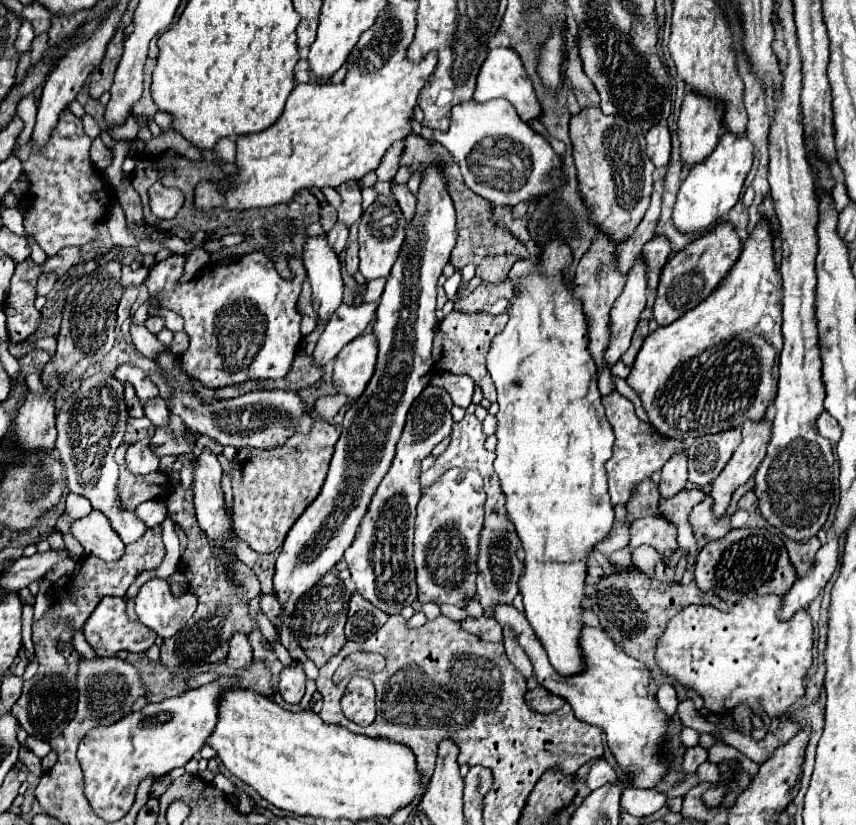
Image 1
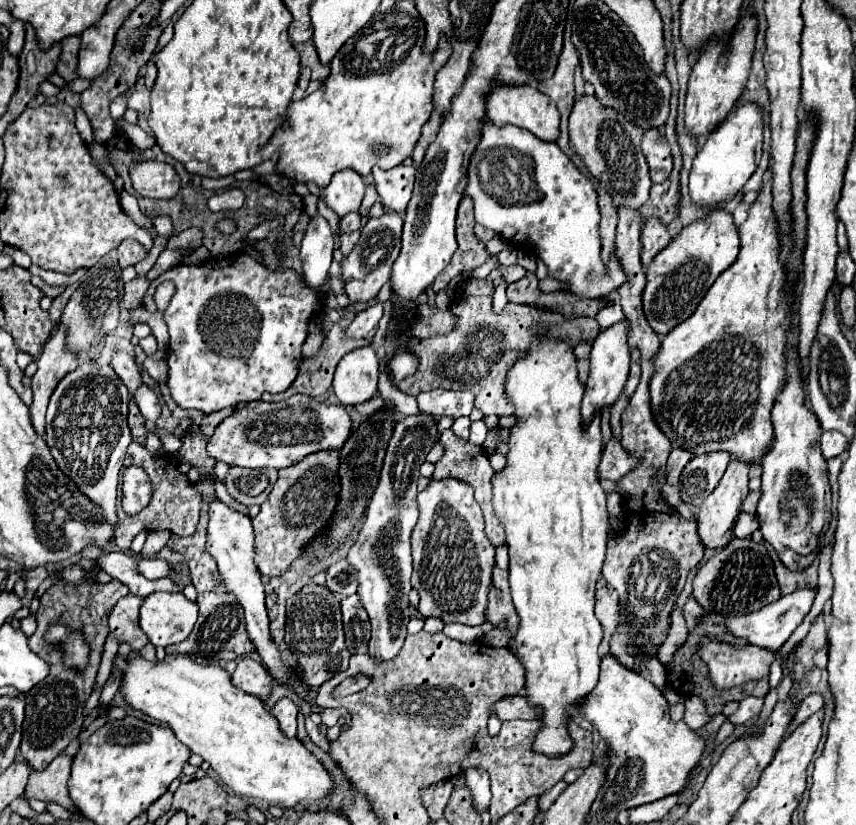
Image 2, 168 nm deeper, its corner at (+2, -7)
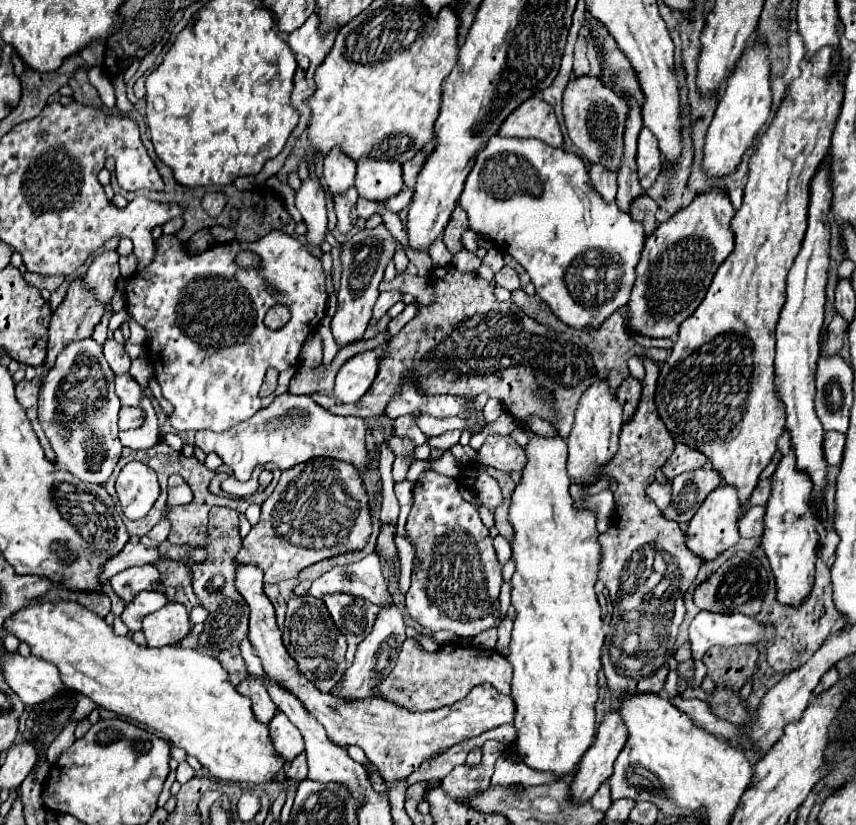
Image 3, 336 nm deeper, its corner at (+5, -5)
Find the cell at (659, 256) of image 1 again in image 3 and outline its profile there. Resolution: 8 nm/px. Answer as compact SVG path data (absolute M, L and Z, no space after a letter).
M643 194L641 198L637 198L633 202L633 206L631 206L631 214L633 214L633 218L637 218L637 222L643 224L645 236L653 234L653 230L657 228L657 216L655 216L657 210L659 210L657 202L651 200L647 194Z

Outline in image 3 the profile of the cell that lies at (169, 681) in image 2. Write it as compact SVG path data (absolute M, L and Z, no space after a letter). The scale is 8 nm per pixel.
M59 602L59 612L53 612L53 608L55 604L25 606L23 610L7 618L3 626L7 628L7 632L27 642L35 656L57 666L61 680L67 688L91 696L91 700L101 708L107 708L111 712L123 714L131 720L155 728L167 740L171 740L173 746L179 746L189 756L195 756L201 762L201 766L205 766L211 772L211 776L221 782L275 782L275 776L283 770L285 762L277 758L277 750L273 750L273 742L269 742L267 726L255 718L249 698L235 690L217 658L179 646L141 648L131 640L131 636L115 636L113 628L107 626L103 618L99 618L97 614L93 614L77 602Z

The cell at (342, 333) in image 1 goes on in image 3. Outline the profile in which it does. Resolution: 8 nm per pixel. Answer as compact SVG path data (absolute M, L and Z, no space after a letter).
M393 290L393 292L381 292L377 302L375 302L375 308L373 308L373 320L381 318L397 300L401 300L401 292L399 290Z

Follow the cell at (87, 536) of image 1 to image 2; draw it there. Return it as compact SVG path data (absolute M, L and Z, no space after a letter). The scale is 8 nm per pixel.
M110 552L106 554L106 558L100 558L98 564L104 564L104 572L110 574L114 580L126 584L130 588L130 594L136 596L150 596L154 592L160 590L178 590L176 584L168 578L160 578L160 580L148 580L140 574L138 564L134 558L122 554L122 552Z

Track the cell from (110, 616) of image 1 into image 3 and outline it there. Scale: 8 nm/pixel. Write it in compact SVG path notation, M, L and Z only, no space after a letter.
M153 590L153 592L137 594L137 598L133 598L133 602L129 602L129 606L125 606L125 610L121 614L121 618L123 618L125 626L129 628L129 632L141 630L141 620L147 614L163 608L165 602L167 602L167 596L163 592Z

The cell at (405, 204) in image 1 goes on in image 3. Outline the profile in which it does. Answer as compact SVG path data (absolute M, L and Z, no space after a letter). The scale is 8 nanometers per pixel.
M361 158L357 162L355 188L361 198L385 202L403 190L403 172L397 162L379 162Z

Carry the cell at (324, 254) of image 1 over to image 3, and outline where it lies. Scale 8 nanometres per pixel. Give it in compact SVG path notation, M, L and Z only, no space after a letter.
M315 180L303 182L301 190L297 192L297 208L307 224L307 244L321 246L327 234L327 210L325 210L325 194L321 184Z

